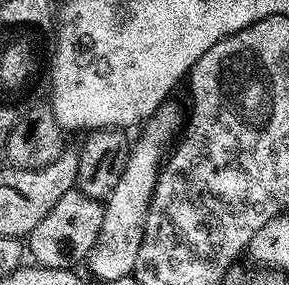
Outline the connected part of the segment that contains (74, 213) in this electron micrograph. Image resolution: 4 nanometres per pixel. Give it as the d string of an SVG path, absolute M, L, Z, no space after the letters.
M78 190L62 194L58 206L38 222L32 235L27 237L26 248L33 256L35 263L41 268L71 268L77 267L76 263L87 261L88 253L96 245L98 234L102 230L104 217L104 204L99 200L90 198Z

